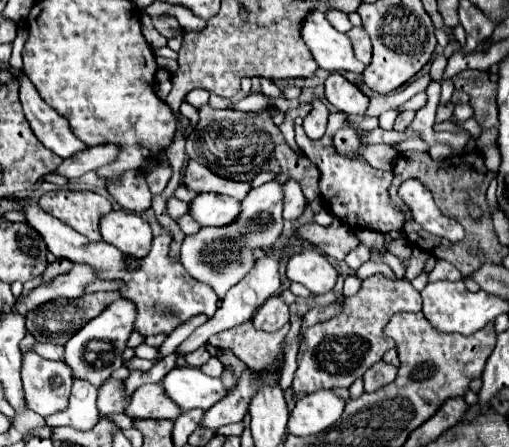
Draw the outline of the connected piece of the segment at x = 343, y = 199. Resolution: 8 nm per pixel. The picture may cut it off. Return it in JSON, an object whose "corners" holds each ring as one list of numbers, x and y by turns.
{"corners":[[331,114,329,116,329,126,327,126,327,134,321,140,309,140,307,134,303,132,303,126,295,126,295,142,297,146,309,156,311,162,317,164,317,168,321,170,321,180,319,180,319,188,321,188,321,198,323,204,343,222,347,222,351,228,361,230,361,228,369,228,375,232,383,232,387,234,389,230,397,230,403,228,405,224,405,214,399,212,395,208,395,204,389,200,389,186,393,180,391,172,381,172,371,168,367,162,359,160,359,158,345,158,341,156,333,144,331,138,339,128,345,128,347,114]]}

